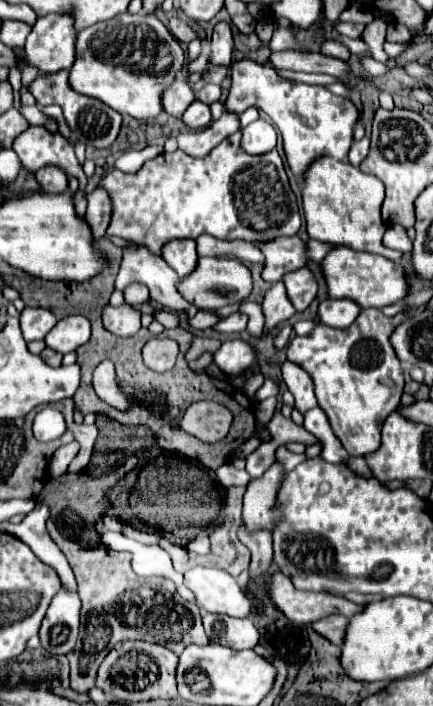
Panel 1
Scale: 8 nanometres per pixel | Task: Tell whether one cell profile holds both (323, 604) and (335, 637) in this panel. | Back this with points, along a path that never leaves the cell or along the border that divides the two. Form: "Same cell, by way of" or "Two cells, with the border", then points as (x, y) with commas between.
Two cells, with the border (312, 626), (312, 624), (316, 623), (318, 620), (326, 619), (331, 615), (339, 614), (350, 618)

